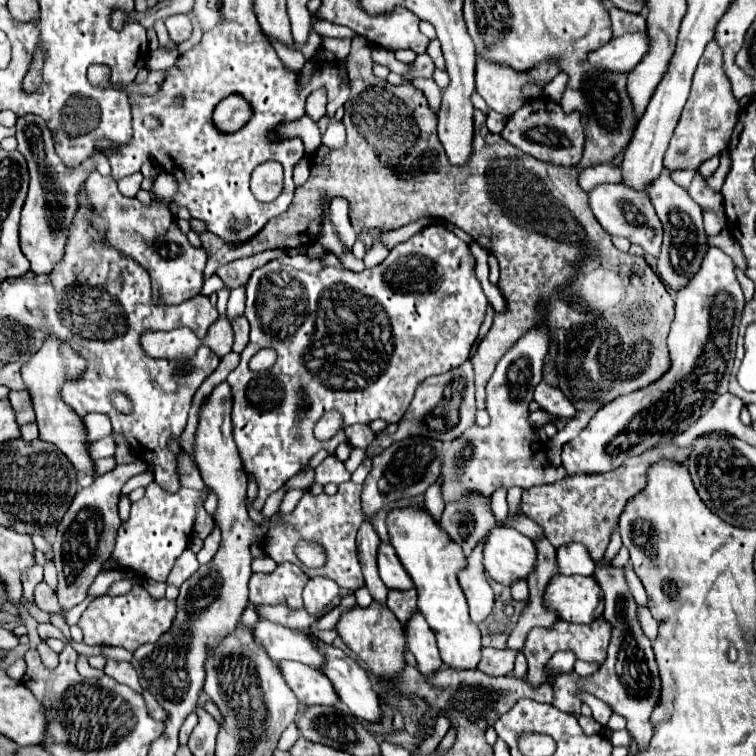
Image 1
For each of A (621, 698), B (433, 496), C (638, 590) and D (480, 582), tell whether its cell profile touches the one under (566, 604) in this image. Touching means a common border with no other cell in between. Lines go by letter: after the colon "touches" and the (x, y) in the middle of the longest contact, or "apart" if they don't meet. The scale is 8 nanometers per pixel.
A: touches (602, 594)
B: apart
C: apart
D: apart

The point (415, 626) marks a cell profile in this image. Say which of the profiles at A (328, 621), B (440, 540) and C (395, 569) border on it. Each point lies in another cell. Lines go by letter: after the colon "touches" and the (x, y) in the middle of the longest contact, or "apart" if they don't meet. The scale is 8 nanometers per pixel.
A: apart
B: touches (435, 636)
C: apart

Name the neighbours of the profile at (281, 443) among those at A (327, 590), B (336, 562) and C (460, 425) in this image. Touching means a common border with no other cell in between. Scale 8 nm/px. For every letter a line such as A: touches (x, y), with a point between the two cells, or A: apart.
A: apart
B: touches (256, 493)
C: touches (420, 383)

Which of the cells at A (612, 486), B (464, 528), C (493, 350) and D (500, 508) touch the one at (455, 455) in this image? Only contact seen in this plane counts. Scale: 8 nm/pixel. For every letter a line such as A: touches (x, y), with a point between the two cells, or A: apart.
A: touches (547, 483)
B: touches (469, 494)
C: touches (505, 353)
D: touches (498, 489)

